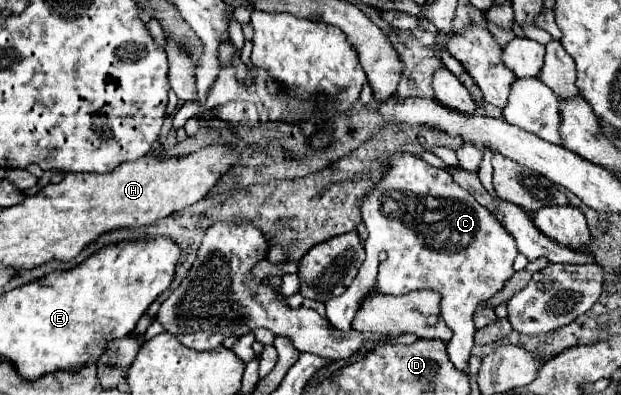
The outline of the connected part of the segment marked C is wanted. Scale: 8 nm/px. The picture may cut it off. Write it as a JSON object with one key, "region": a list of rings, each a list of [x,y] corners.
{"region":[[[399,151],[387,155],[385,161],[387,169],[383,177],[361,201],[363,223],[369,231],[365,247],[375,247],[375,251],[387,253],[387,259],[379,265],[377,287],[385,295],[405,295],[411,289],[433,289],[441,293],[441,319],[453,331],[453,337],[447,345],[449,359],[459,371],[467,373],[475,333],[473,313],[479,303],[491,299],[497,291],[501,291],[505,281],[515,273],[513,261],[519,253],[515,247],[515,239],[499,221],[495,221],[495,217],[485,207],[475,201],[471,193],[455,183],[445,169],[429,167],[427,163],[423,163],[423,159]]]}

